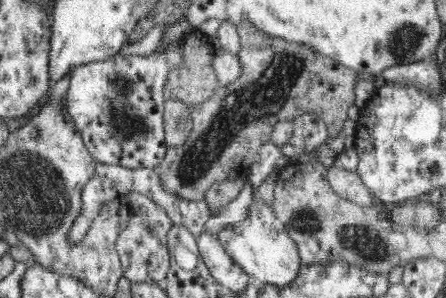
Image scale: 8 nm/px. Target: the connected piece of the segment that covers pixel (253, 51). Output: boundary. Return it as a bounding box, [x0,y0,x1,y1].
[156,24,361,201]

